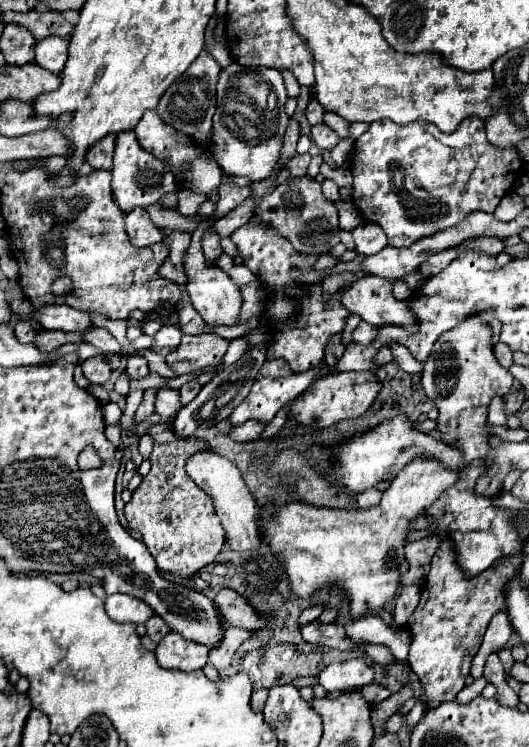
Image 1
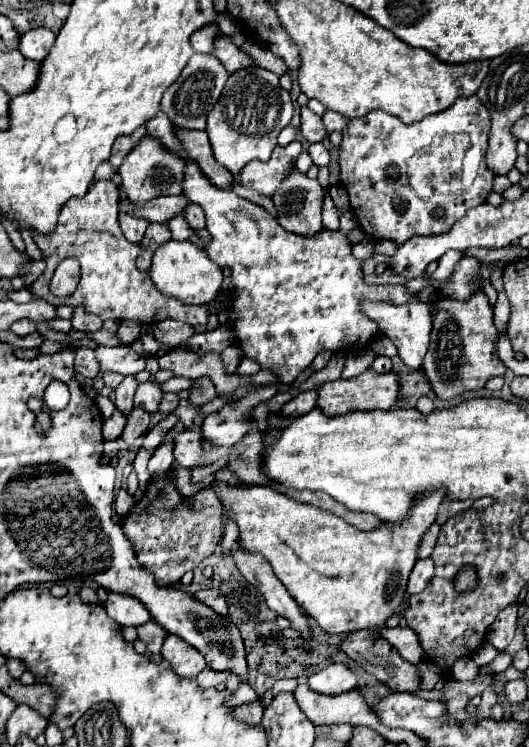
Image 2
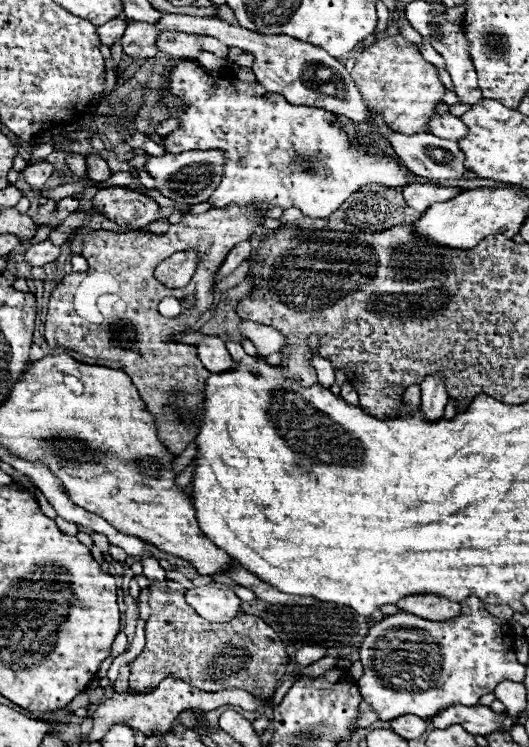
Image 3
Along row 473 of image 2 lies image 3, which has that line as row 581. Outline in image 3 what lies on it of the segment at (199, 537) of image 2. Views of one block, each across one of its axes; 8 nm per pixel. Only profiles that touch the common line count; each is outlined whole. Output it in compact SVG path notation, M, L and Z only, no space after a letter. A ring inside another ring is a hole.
M164 580L150 586L150 608L152 614L146 620L146 646L140 652L136 660L130 662L130 688L138 692L146 692L148 688L158 686L160 680L166 676L174 676L178 680L190 682L198 690L206 692L218 692L226 688L246 688L262 698L272 698L276 684L282 682L282 678L288 672L288 654L284 642L278 638L278 634L264 624L258 616L236 616L230 622L214 622L210 624L194 608L190 608L184 600L184 586L172 580Z

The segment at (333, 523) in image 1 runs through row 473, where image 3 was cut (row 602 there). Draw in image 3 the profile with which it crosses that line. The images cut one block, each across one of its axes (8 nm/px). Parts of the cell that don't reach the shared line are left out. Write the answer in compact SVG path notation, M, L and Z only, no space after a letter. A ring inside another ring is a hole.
M406 596L406 600L400 600L398 606L404 612L410 612L434 622L454 620L456 616L462 614L460 604L454 604L452 600L442 600L442 596Z

